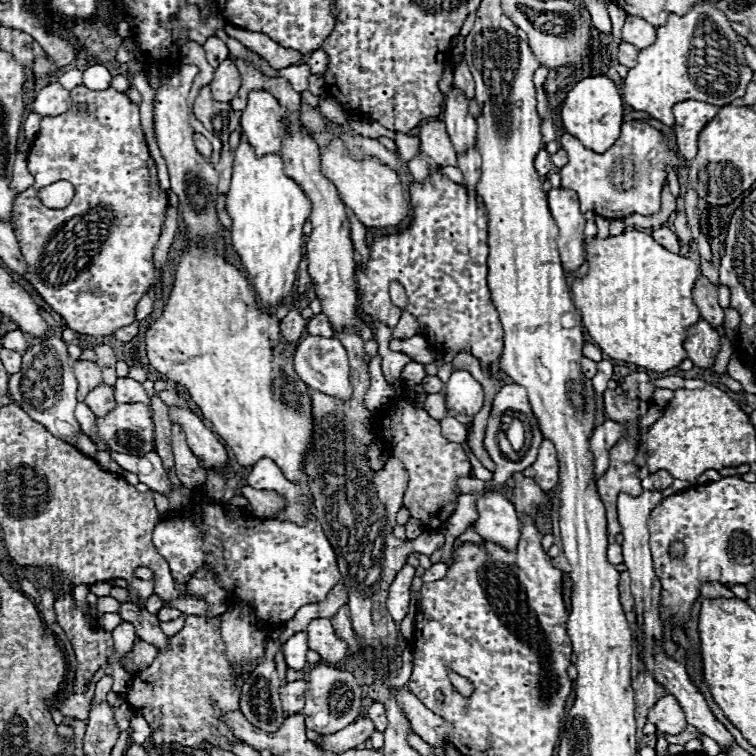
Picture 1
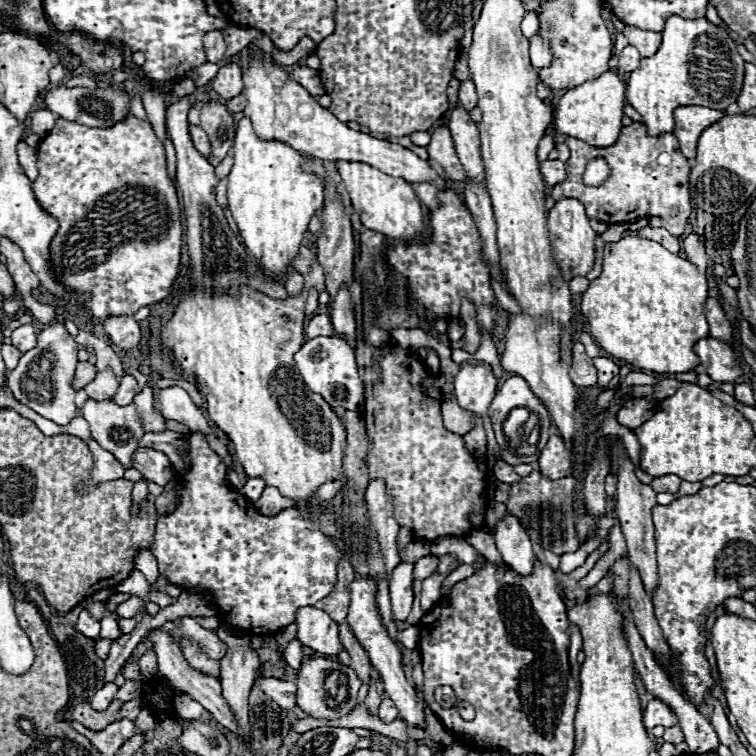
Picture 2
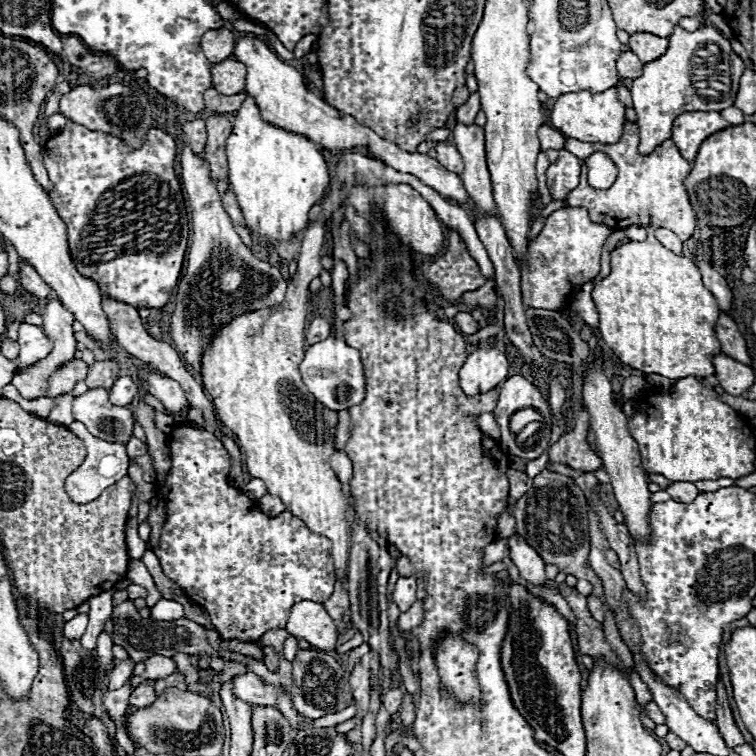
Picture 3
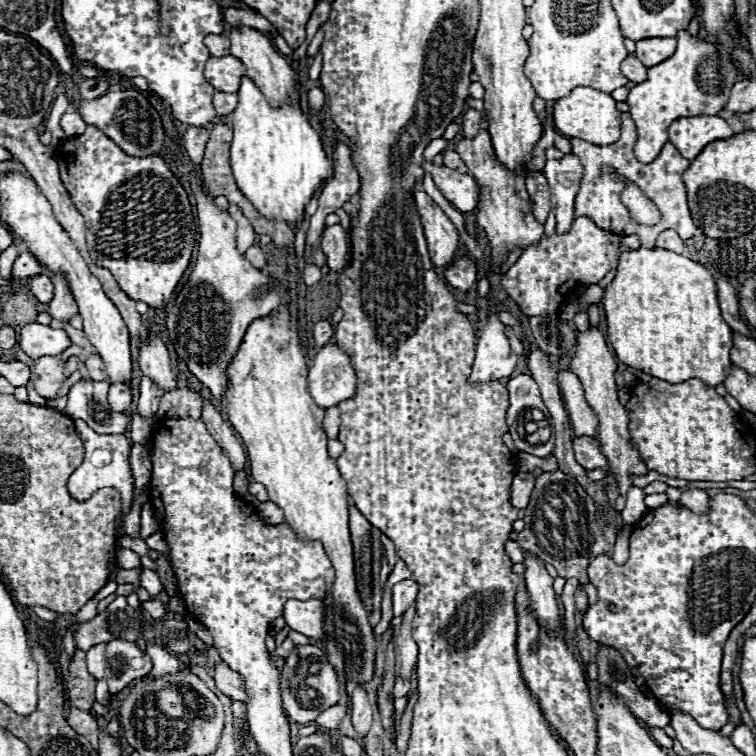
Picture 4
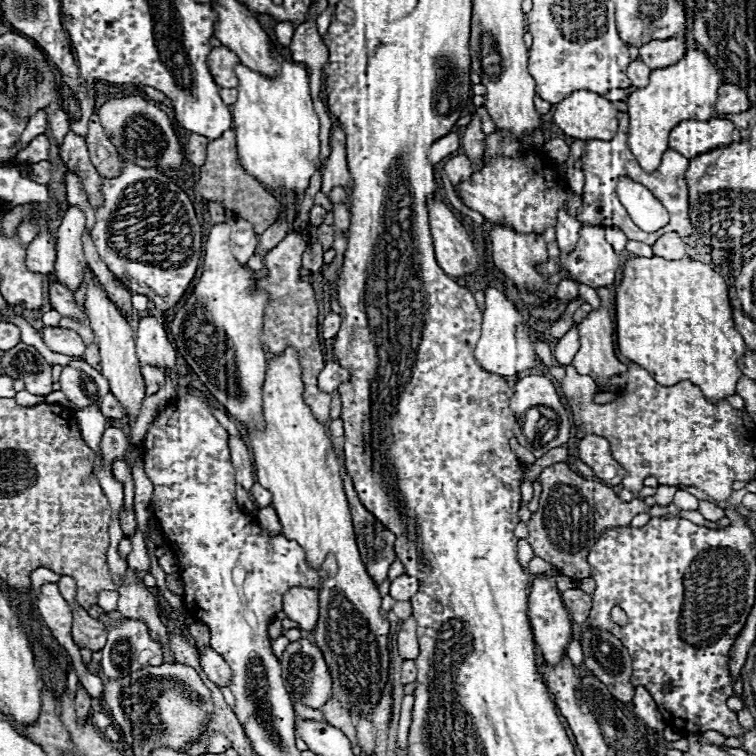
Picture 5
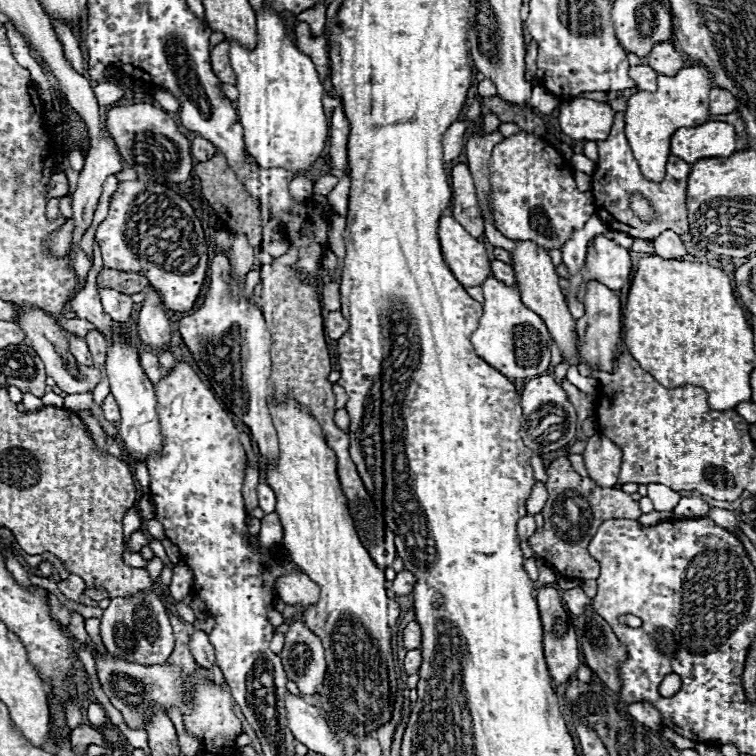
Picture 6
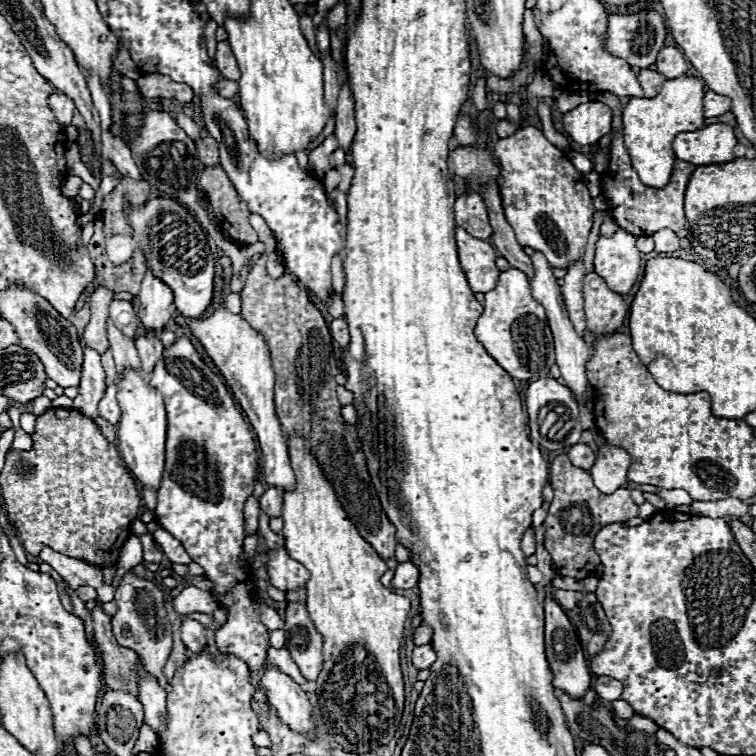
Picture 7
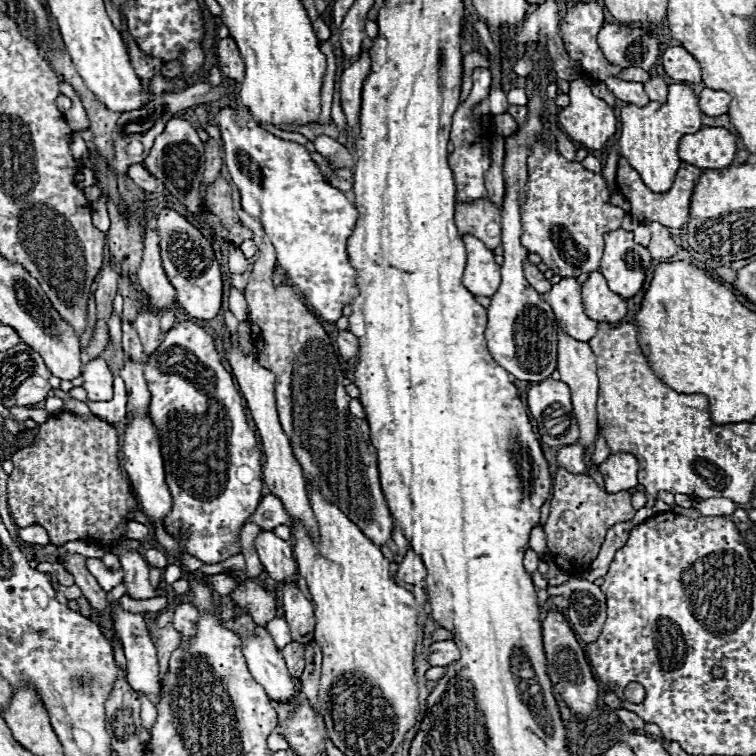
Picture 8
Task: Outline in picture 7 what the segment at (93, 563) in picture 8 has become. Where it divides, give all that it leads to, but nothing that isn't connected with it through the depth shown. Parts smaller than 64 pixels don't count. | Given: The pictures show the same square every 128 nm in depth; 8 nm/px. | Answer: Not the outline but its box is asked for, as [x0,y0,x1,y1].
[39,546,114,604]

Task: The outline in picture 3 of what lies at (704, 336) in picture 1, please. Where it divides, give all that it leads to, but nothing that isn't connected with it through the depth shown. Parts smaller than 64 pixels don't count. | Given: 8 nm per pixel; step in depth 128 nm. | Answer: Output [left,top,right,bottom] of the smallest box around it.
[712,352,754,396]

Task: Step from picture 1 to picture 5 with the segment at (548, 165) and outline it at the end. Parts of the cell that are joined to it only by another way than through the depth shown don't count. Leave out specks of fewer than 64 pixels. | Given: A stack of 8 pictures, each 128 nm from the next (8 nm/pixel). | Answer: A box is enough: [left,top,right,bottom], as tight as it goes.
[556,208,582,252]

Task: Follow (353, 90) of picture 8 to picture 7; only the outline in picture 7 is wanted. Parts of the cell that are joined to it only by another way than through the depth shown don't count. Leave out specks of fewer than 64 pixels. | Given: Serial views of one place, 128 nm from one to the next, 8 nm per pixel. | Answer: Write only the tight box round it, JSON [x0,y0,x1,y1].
[334,82,356,152]

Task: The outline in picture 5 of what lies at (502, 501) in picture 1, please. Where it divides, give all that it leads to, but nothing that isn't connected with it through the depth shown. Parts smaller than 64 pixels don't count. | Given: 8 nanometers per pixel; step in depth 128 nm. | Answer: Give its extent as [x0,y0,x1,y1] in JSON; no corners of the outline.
[528,574,572,666]

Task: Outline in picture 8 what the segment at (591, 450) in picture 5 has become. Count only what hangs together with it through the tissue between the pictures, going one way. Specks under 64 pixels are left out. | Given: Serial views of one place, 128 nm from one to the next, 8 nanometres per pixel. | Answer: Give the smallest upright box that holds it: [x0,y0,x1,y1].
[598,454,638,494]

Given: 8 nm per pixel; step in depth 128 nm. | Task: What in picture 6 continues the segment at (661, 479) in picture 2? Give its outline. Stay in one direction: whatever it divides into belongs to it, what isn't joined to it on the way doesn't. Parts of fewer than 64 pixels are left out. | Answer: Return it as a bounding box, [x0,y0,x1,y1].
[706,508,736,532]

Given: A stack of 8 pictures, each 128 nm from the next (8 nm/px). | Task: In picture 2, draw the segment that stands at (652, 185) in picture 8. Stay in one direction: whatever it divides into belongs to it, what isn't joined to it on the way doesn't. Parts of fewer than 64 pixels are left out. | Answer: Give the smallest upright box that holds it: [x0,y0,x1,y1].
[626,16,744,136]

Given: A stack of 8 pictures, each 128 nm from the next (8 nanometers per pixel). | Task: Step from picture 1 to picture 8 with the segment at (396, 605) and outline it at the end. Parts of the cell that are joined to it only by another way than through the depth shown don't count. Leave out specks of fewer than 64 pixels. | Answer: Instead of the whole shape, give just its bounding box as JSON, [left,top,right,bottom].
[396,550,426,584]

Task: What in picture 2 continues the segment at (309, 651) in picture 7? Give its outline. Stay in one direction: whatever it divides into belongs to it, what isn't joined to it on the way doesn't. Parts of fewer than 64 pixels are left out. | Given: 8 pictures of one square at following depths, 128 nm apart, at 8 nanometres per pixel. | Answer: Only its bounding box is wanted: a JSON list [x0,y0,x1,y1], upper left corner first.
[296,658,362,720]

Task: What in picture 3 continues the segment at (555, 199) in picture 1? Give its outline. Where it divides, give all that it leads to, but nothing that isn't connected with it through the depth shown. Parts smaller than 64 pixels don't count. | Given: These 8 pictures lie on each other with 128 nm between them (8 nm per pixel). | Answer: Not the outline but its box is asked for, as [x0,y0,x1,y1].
[522,206,612,310]

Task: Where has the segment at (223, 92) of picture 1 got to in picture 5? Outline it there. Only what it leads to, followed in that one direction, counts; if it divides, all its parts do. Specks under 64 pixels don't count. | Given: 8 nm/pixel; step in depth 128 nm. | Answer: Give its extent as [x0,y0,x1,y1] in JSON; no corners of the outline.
[208,46,240,88]

